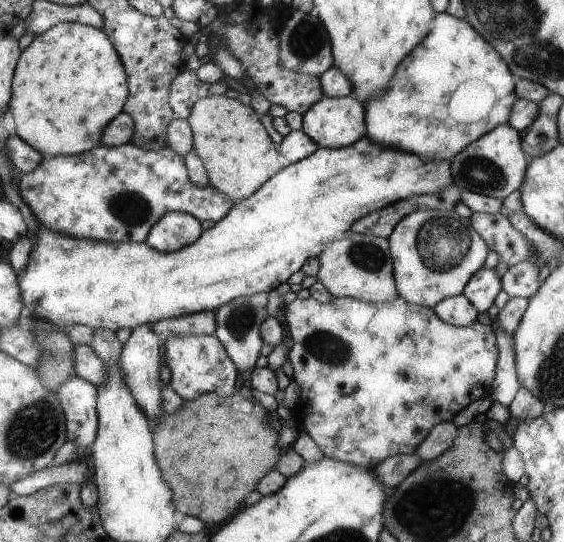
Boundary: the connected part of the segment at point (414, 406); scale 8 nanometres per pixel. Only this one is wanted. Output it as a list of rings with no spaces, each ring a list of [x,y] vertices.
[[[311,296],[306,299],[296,298],[290,304],[285,305],[285,316],[293,343],[289,354],[294,373],[291,380],[294,380],[301,388],[299,403],[303,403],[307,409],[312,409],[301,411],[305,413],[302,425],[321,446],[324,455],[334,460],[350,463],[366,470],[374,470],[388,457],[397,454],[414,454],[435,426],[443,422],[451,422],[466,405],[479,397],[486,396],[490,391],[498,354],[496,337],[491,325],[483,325],[476,319],[468,326],[452,326],[445,323],[433,308],[411,303],[403,296],[394,302],[385,303],[369,303],[367,300],[357,298],[334,297],[329,303],[324,304]]]

